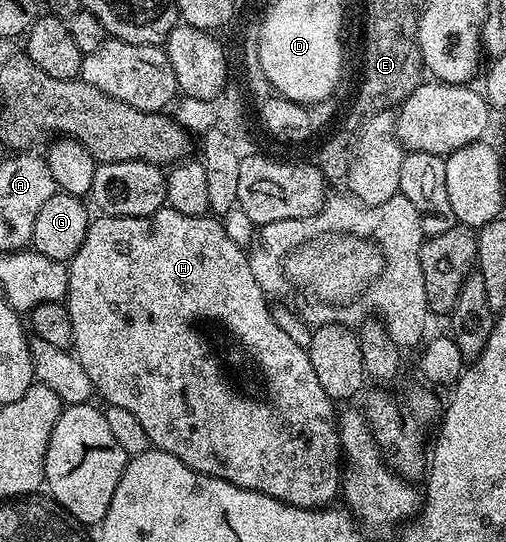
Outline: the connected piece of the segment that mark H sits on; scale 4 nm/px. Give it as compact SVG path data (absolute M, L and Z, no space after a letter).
M165 208L154 212L150 216L126 216L125 218L113 218L111 216L96 216L89 221L88 231L86 232L86 240L82 240L82 248L78 248L78 252L72 257L72 261L67 263L68 268L68 297L66 305L70 312L70 321L74 323L74 340L72 341L72 350L77 360L79 360L86 370L90 380L92 381L92 389L97 395L101 394L105 398L107 405L117 405L118 408L124 408L130 412L142 424L142 429L146 432L149 443L157 450L165 450L174 456L178 456L178 460L182 460L182 464L186 464L191 470L196 470L200 474L209 474L215 478L226 480L230 484L234 484L238 488L246 488L247 490L257 490L266 496L274 496L278 500L282 500L291 506L298 508L306 508L307 510L318 510L327 507L329 504L337 501L338 495L342 490L342 451L340 449L340 431L338 429L338 410L334 405L334 400L330 396L326 396L326 392L322 392L322 384L318 384L318 376L314 372L314 364L310 364L310 356L307 349L303 345L300 346L276 323L276 318L272 315L269 299L266 297L264 289L258 284L258 280L254 280L254 272L250 272L250 264L248 263L248 254L228 235L228 230L223 226L221 219L216 216L186 216L182 212L171 208Z

